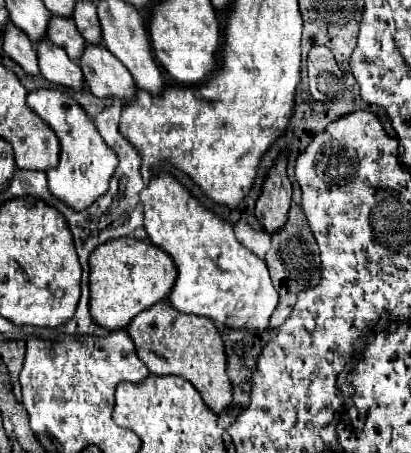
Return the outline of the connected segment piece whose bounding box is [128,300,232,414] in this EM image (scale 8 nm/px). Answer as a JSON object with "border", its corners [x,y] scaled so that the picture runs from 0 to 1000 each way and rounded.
{"border":[[[404,662],[375,671],[370,680],[336,693],[316,720],[311,737],[331,759],[336,790],[360,808],[360,817],[380,830],[423,826],[443,830],[487,865],[491,883],[521,905],[540,914],[564,887],[564,839],[550,826],[550,777],[545,755],[516,706],[487,698],[453,698],[443,689],[423,689]]]}

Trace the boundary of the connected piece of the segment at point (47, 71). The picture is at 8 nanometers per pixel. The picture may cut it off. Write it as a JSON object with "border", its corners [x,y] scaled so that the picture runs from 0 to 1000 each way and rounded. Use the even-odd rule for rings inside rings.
{"border":[[[102,88],[88,97],[92,115],[92,141],[102,155],[102,168],[141,190],[161,190],[175,199],[204,194],[204,163],[190,146],[190,137],[170,132],[151,106],[136,97],[122,97],[122,88]]]}

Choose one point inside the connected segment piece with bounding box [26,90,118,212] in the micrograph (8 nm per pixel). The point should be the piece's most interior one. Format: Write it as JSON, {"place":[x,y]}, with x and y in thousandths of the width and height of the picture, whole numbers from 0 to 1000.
{"place":[209,369]}

